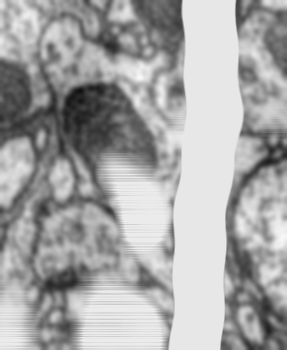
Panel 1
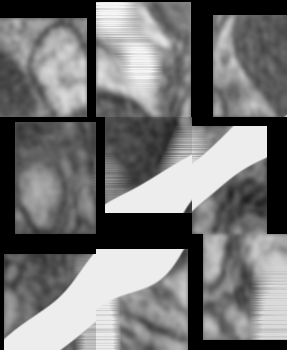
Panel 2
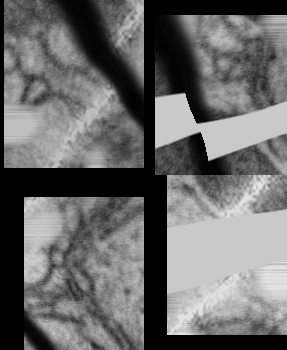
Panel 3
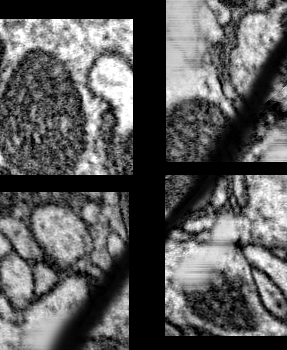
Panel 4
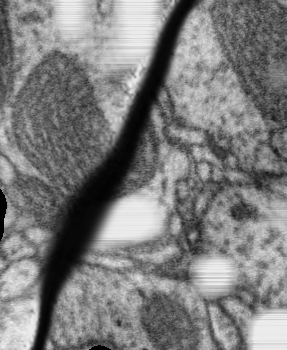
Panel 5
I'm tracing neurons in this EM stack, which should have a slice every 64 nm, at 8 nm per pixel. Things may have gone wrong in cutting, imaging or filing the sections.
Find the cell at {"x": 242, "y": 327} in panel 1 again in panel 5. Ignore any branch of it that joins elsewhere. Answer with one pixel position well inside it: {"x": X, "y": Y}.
{"x": 224, "y": 333}

